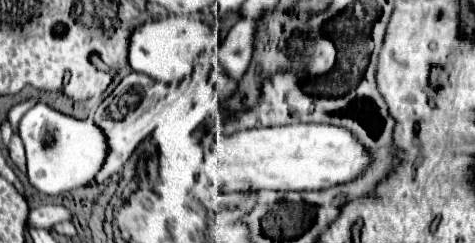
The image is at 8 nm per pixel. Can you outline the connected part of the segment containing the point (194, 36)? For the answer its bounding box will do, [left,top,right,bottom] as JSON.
[129,17,219,85]

